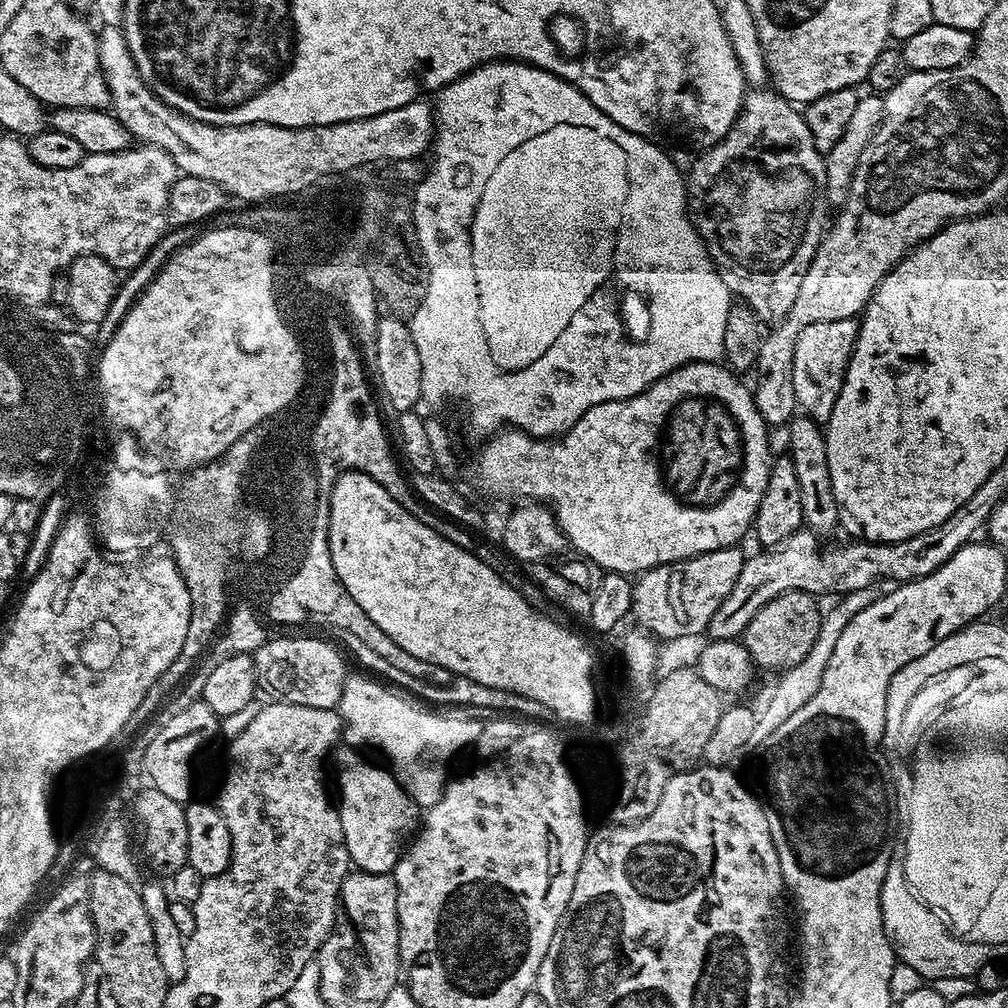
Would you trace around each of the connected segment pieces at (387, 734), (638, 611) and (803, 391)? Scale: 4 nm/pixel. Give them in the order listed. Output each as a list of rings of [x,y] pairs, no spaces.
[[[352,674],[344,685],[344,693],[338,705],[338,716],[342,721],[342,740],[344,736],[348,744],[373,744],[374,747],[381,748],[392,759],[391,767],[413,801],[420,802],[420,799],[424,799],[428,800],[429,805],[433,805],[440,801],[440,796],[443,795],[450,779],[448,759],[458,755],[463,748],[470,747],[475,742],[476,736],[483,734],[484,728],[480,724],[471,724],[464,716],[439,716],[436,713],[439,711],[428,706],[424,707],[426,708],[411,704],[406,697],[383,688],[376,680],[367,680],[364,676]]]
[[[736,546],[719,548],[701,556],[692,556],[689,560],[660,564],[648,572],[639,573],[632,585],[631,619],[636,619],[643,631],[660,642],[696,636],[699,632],[707,633],[714,610],[726,602],[726,594],[734,590],[734,582],[738,582],[738,574],[742,574],[746,556],[740,550]]]
[[[855,319],[838,322],[813,322],[798,334],[794,342],[794,398],[797,409],[811,418],[814,423],[827,425],[830,414],[834,414],[834,402],[844,385],[844,376],[848,373],[848,363],[852,357],[852,348],[856,344],[856,335],[860,329]]]

